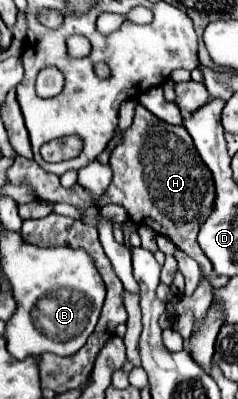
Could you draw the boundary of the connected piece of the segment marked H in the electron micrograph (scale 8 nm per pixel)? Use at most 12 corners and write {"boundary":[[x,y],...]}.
{"boundary":[[143,105],[113,149],[99,205],[213,267],[197,233],[211,171],[187,129]]}

